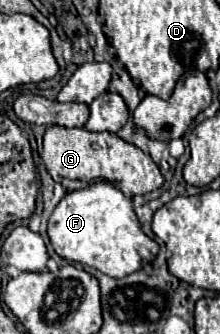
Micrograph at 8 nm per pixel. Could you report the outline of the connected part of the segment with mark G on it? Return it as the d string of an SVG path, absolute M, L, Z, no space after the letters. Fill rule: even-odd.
M49 125L43 135L43 153L41 159L53 177L67 191L85 189L99 179L113 183L127 197L143 195L155 191L163 185L163 175L149 155L139 147L123 141L115 133L91 133L87 129L67 129L59 125Z

